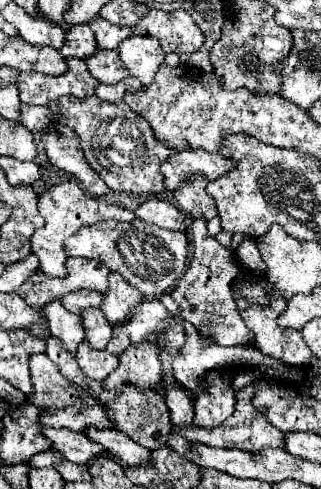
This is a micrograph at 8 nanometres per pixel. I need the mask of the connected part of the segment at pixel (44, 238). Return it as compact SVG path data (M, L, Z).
M64 182L60 186L54 186L54 188L46 190L38 198L38 210L40 210L40 216L46 220L46 224L40 230L34 232L34 236L30 238L30 246L32 246L32 252L40 260L40 270L44 274L48 274L48 276L54 276L54 278L64 278L68 274L66 266L64 266L64 262L68 260L64 242L76 230L80 230L82 226L98 224L102 220L110 220L110 218L120 220L120 222L132 222L136 218L134 212L130 212L126 208L120 208L120 206L114 206L114 204L106 204L106 202L90 196L88 192L84 192L80 188L78 182Z

